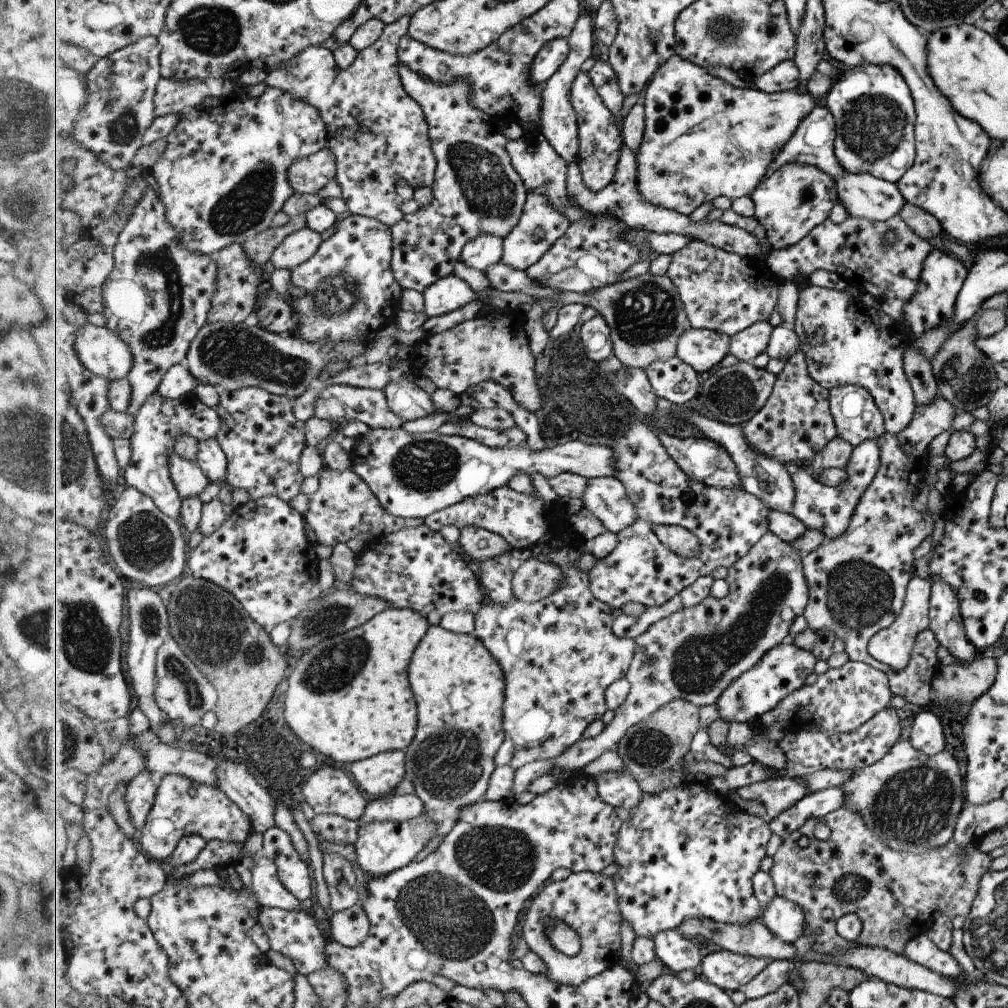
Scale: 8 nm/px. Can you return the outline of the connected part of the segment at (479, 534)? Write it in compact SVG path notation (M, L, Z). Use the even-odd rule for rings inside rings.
M473 525L462 530L459 543L466 554L475 561L497 558L507 552L511 553L513 549L500 534Z

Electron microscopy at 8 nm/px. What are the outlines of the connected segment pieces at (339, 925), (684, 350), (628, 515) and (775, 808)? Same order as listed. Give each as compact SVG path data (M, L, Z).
M361 903L344 911L336 911L329 919L335 941L346 947L358 947L370 935L370 918Z
M690 327L680 338L678 356L701 373L719 366L731 350L732 337L728 334Z
M592 477L581 500L611 532L620 533L637 522L638 506L617 477Z
M786 775L741 786L734 790L733 796L762 802L768 808L768 818L771 820L804 799L807 793L809 792L804 783L799 783L798 778Z

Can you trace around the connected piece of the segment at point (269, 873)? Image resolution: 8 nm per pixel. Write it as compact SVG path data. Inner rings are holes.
M257 852L251 856L254 861L252 868L252 890L263 907L276 907L287 912L301 911L301 902L289 892L279 879L278 868L271 858Z

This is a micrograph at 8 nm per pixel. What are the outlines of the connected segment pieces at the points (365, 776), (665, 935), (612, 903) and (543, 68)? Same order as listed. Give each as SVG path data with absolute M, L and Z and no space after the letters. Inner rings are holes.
M401 749L377 753L365 760L353 763L350 771L362 790L371 796L382 797L393 792L401 784L401 780L408 778L406 751Z
M673 929L660 932L653 940L656 942L657 957L673 972L695 970L701 966L701 948L679 931Z
M583 871L572 873L562 881L550 882L546 885L545 890L533 900L533 904L530 904L529 912L526 912L526 919L522 925L522 937L524 937L529 950L537 953L545 961L546 977L563 984L579 986L588 978L593 978L621 964L621 954L619 952L621 952L622 921L620 901L618 900L616 882L613 876L607 878L603 874ZM547 917L567 921L574 928L575 932L581 935L582 951L579 954L570 957L557 950L557 947L549 940L546 933Z
M558 38L547 43L532 66L532 81L545 84L568 59L571 45L568 38Z

